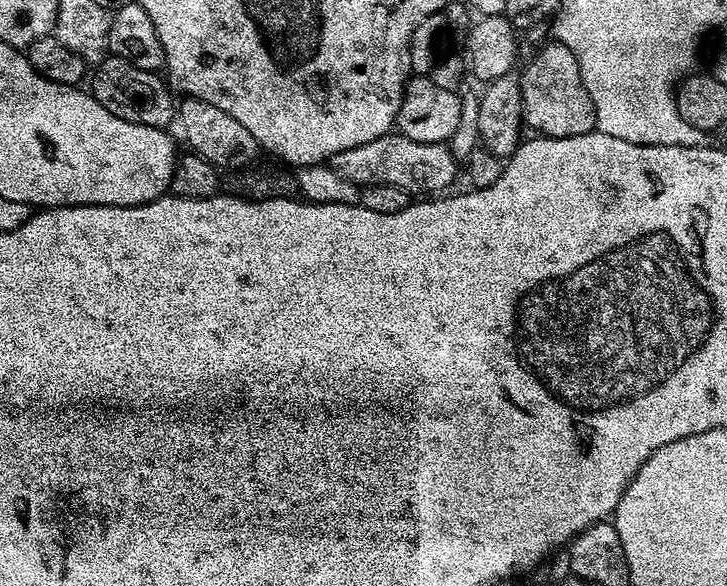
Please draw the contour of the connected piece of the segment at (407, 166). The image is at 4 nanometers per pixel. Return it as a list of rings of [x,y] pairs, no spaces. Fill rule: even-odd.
[[[389,134],[374,138],[374,142],[366,142],[362,146],[354,146],[350,150],[342,150],[334,154],[330,167],[342,178],[350,178],[350,182],[359,184],[393,184],[405,190],[421,188],[424,194],[436,194],[439,188],[450,185],[455,176],[458,163],[450,152],[449,145],[414,142],[399,134]]]

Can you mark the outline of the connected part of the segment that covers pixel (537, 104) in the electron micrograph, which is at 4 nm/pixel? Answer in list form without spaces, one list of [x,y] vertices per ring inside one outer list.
[[[551,42],[540,56],[522,72],[521,88],[524,94],[524,118],[533,133],[554,138],[570,138],[586,134],[596,127],[596,110],[588,88],[580,73],[578,62],[570,49],[559,42]]]

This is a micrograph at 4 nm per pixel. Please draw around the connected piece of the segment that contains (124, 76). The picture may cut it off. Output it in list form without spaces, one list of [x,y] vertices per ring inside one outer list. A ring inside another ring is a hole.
[[[108,54],[99,64],[95,65],[90,91],[96,101],[110,114],[118,114],[118,118],[126,118],[130,122],[138,122],[146,126],[167,129],[168,123],[174,120],[174,100],[168,93],[168,88],[159,79],[157,73],[138,70],[130,62]]]

